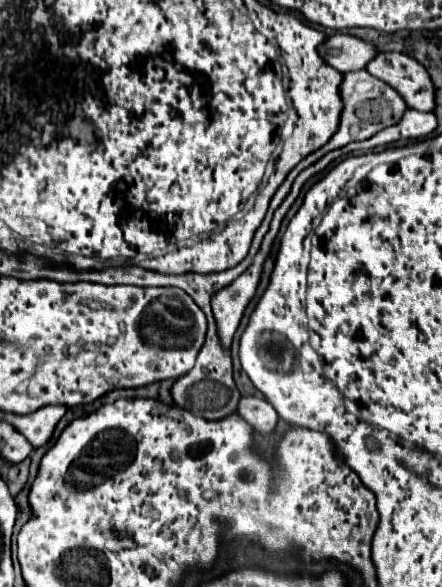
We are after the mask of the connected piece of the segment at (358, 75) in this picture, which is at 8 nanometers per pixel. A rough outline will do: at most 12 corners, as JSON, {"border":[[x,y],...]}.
{"border":[[365,69],[343,75],[331,149],[369,139],[407,109]]}

